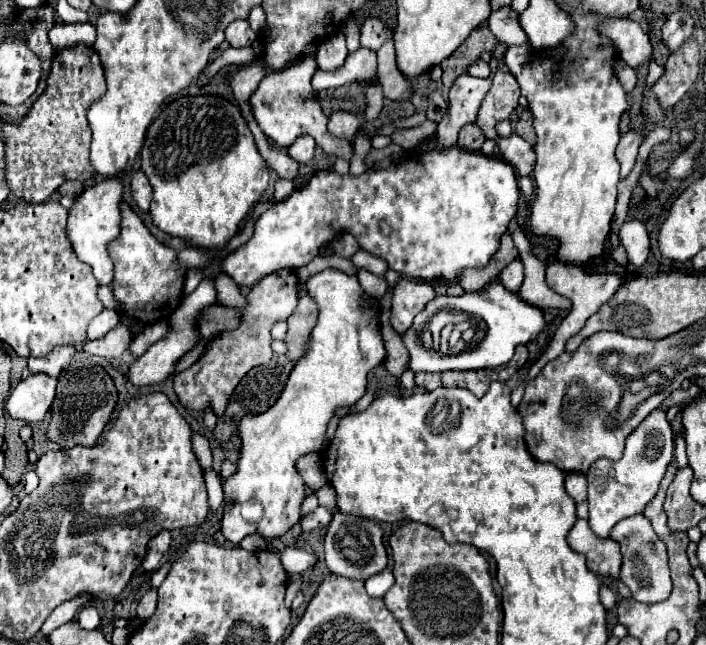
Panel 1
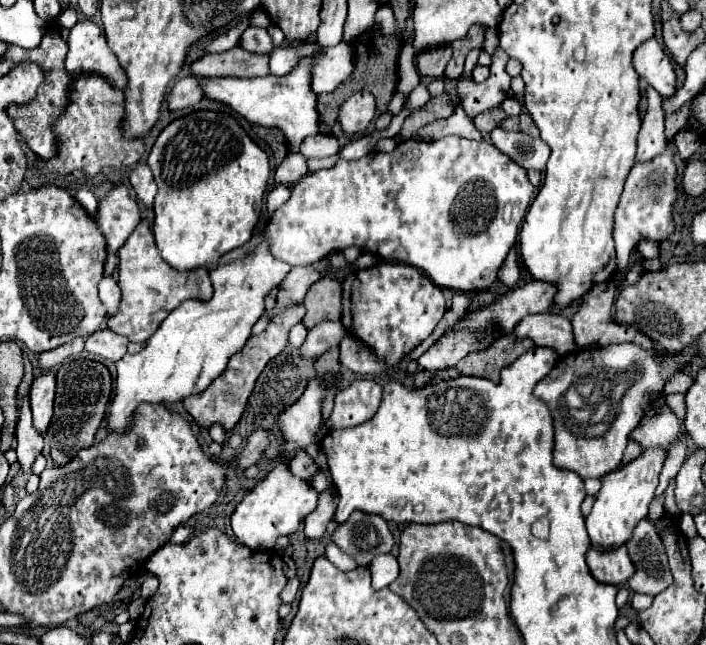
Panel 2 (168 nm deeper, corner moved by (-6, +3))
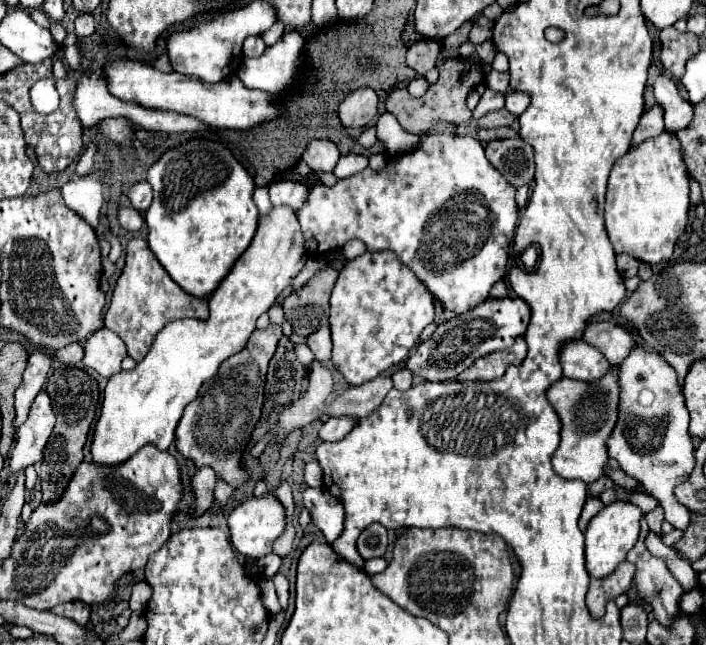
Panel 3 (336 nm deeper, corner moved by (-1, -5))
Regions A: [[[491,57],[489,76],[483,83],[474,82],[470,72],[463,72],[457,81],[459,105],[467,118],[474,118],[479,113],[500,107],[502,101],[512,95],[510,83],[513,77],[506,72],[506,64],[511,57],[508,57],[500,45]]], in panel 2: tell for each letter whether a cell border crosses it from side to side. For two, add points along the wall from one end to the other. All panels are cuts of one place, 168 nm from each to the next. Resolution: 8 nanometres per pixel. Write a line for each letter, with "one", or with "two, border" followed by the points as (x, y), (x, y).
A: one

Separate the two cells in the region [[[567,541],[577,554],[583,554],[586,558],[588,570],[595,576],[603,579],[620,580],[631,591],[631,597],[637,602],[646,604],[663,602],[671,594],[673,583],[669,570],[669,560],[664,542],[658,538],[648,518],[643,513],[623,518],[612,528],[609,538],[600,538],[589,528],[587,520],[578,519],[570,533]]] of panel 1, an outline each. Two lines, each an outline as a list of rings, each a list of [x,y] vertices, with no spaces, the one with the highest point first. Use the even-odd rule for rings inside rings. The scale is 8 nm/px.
[[[643,513],[623,518],[612,528],[610,537],[620,544],[622,565],[619,580],[631,591],[631,597],[646,604],[663,602],[671,594],[673,583],[664,542],[658,538]]]
[[[578,519],[568,533],[567,541],[574,552],[584,555],[588,570],[595,576],[619,580],[622,553],[615,540],[596,536],[587,520]]]

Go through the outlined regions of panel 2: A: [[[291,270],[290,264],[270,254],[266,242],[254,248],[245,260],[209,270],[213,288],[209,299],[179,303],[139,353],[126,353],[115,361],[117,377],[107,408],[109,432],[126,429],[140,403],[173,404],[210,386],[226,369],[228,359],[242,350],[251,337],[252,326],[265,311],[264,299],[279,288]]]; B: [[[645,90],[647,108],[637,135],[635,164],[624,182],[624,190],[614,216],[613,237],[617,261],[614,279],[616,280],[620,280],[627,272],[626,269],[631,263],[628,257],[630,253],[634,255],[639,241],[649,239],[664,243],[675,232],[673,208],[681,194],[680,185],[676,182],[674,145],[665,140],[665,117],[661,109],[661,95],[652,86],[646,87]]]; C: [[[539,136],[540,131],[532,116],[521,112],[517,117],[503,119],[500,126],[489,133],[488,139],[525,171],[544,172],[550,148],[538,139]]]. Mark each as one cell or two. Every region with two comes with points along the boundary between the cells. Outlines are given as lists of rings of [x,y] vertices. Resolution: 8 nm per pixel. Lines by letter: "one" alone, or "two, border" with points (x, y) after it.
A: one
B: two, border (666, 142), (664, 149), (650, 160), (635, 162)
C: two, border (499, 126), (505, 130), (523, 132), (537, 139)

